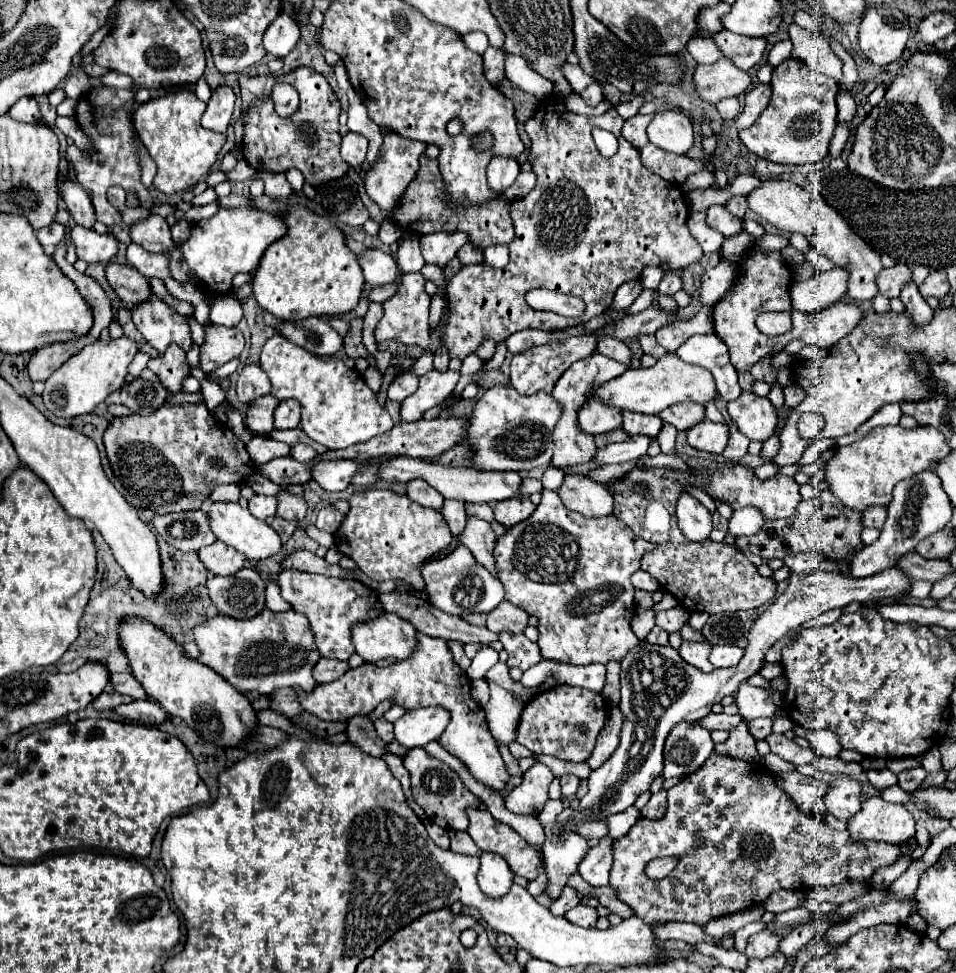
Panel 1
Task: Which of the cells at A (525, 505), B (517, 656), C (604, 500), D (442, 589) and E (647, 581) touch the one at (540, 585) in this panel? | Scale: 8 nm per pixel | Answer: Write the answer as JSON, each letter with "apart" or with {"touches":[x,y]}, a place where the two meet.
{"A":{"touches":[523,519]},"B":{"touches":[539,650]},"C":{"touches":[579,512]},"D":{"touches":[502,585]},"E":{"touches":[630,579]}}

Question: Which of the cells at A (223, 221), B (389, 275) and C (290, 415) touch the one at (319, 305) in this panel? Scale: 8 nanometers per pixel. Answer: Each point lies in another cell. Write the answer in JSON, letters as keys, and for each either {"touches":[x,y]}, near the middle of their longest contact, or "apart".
{"A":{"touches":[271,243]},"B":{"touches":[361,268]},"C":"apart"}

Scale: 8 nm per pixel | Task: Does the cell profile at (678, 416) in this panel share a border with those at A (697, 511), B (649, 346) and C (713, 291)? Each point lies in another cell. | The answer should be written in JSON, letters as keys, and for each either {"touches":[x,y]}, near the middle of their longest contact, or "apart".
{"A":"apart","B":"apart","C":"apart"}

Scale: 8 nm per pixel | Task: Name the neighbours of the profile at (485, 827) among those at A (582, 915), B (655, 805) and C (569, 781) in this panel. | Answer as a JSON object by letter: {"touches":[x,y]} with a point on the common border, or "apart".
{"A":"apart","B":"apart","C":"apart"}

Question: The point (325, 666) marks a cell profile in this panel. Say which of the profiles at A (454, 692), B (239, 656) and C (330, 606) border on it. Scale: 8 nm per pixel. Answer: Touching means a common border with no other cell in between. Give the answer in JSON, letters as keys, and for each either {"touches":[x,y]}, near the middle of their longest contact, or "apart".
{"A":{"touches":[334,680]},"B":{"touches":[313,669]},"C":{"touches":[334,659]}}

